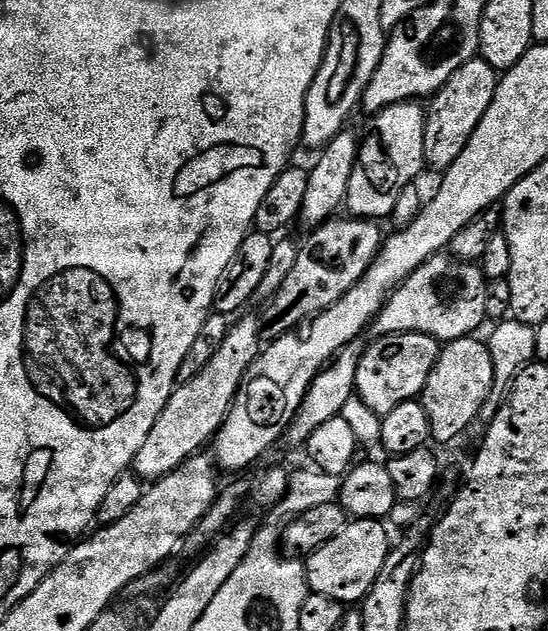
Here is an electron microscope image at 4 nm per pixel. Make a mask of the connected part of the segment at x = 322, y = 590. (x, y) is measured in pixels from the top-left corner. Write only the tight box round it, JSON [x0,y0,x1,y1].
[305,519,391,605]

